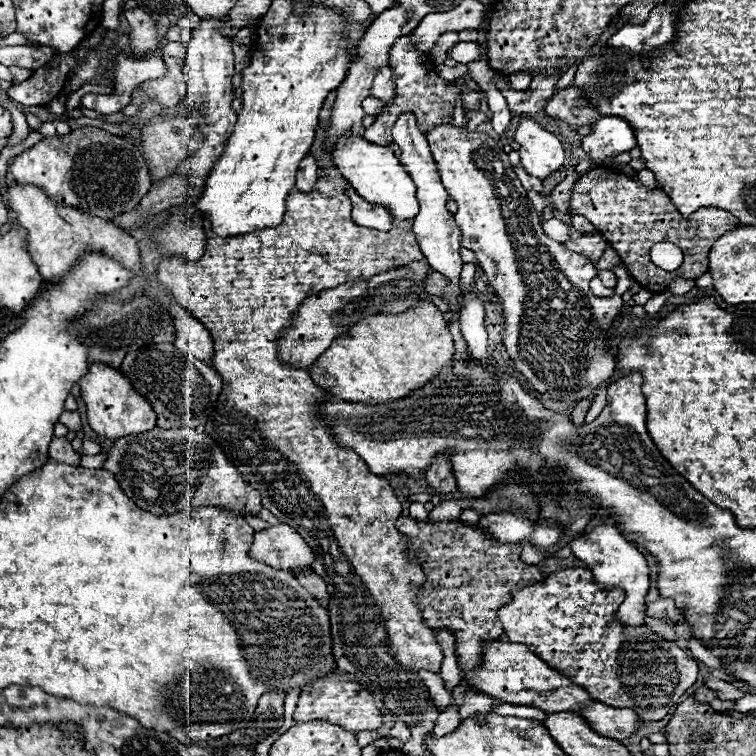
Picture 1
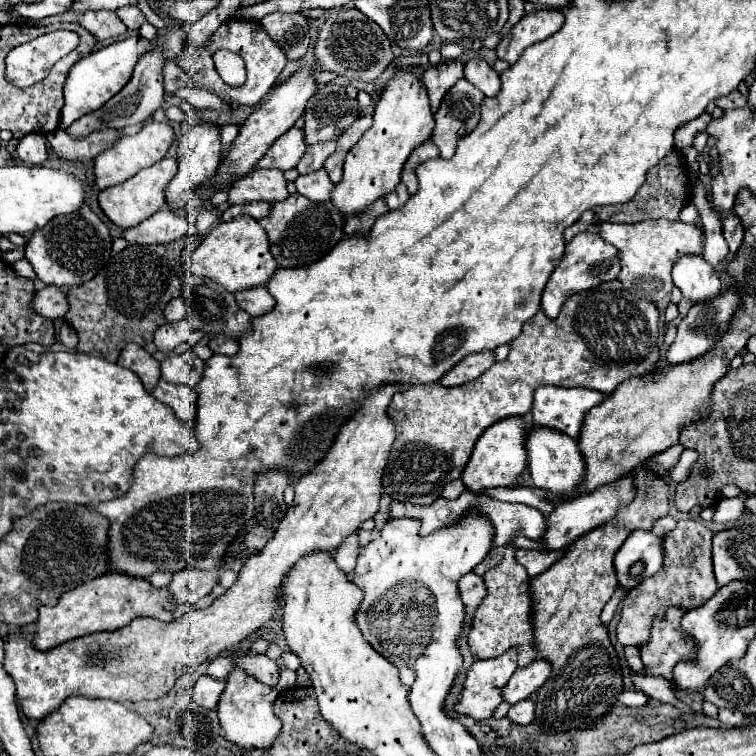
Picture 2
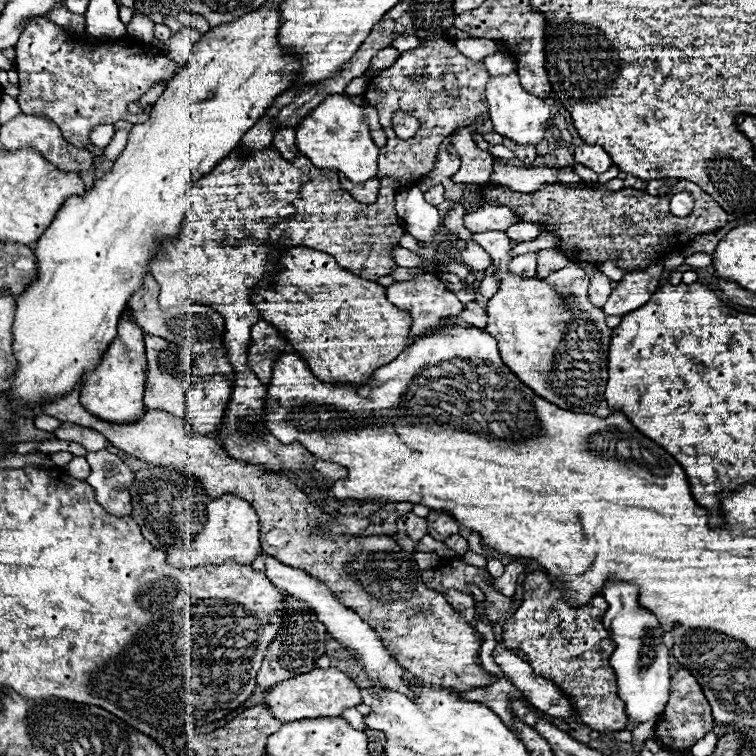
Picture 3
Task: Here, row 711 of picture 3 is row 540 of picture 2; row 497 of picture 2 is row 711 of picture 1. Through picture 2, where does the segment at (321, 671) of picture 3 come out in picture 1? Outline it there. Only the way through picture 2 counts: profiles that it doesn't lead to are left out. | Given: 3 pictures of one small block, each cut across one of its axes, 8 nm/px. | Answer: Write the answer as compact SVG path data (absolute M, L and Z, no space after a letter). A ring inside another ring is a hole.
M320 678L312 684L304 686L298 698L298 706L294 712L296 722L308 720L326 720L330 724L342 726L352 734L360 734L366 730L376 732L382 726L382 712L374 704L372 694L356 682L340 682L336 678Z

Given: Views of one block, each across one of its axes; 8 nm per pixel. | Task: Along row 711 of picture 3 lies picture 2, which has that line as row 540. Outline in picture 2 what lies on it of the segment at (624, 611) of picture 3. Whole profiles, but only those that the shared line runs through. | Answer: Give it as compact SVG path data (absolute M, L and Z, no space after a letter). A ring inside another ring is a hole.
M634 530L614 558L620 586L632 590L642 580L654 576L662 568L664 556L666 550L660 536L646 530Z

